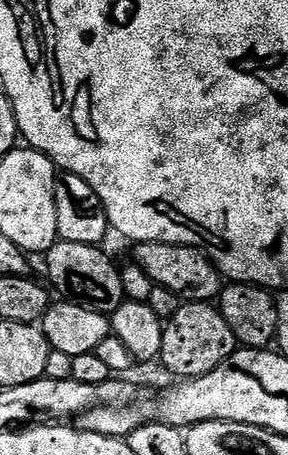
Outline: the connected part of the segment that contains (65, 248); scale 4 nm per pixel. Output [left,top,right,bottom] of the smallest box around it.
[45,241,125,315]

